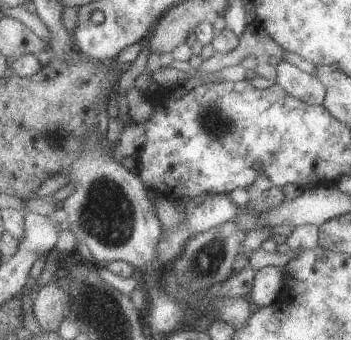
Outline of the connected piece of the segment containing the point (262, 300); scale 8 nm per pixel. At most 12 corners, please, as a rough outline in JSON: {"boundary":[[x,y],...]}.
{"boundary":[[266,266],[255,273],[251,303],[255,308],[272,305],[284,275]]}

